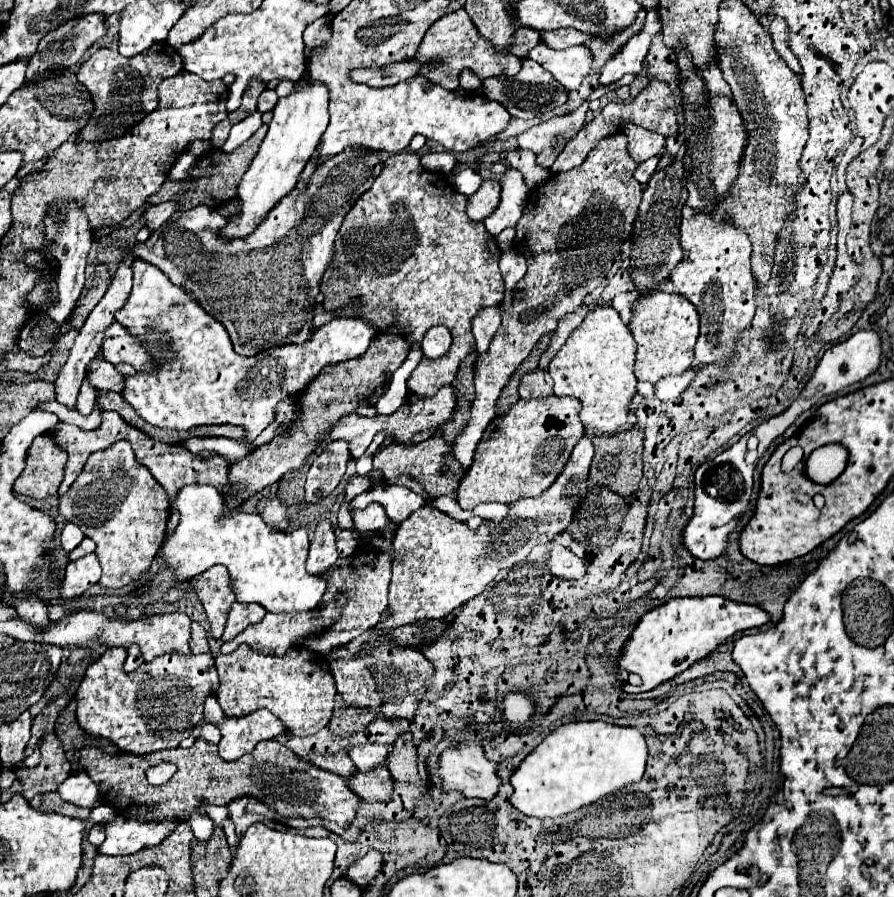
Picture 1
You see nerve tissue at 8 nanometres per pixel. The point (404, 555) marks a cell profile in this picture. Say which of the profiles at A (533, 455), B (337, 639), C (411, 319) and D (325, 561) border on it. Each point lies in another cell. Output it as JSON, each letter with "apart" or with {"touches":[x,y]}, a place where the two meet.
{"A":{"touches":[555,479]},"B":{"touches":[390,582]},"C":"apart","D":"apart"}

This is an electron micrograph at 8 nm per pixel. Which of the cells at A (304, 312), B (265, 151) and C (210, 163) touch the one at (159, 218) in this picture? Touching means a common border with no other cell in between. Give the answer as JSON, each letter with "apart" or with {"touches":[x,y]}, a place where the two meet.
{"A":{"touches":[166,221]},"B":"apart","C":{"touches":[167,201]}}

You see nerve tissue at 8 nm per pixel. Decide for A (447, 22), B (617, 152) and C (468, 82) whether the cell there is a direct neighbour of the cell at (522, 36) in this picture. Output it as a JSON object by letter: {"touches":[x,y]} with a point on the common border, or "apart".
{"A":{"touches":[516,55]},"B":"apart","C":"apart"}

